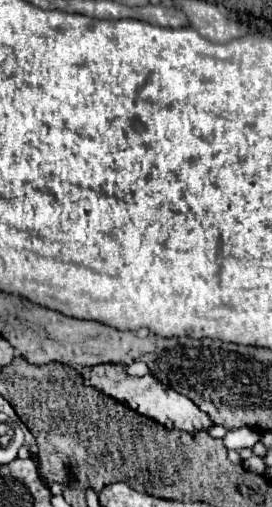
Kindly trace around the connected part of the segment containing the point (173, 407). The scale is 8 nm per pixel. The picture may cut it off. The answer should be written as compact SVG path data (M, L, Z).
M102 363L102 365L94 365L94 367L84 367L80 371L80 375L86 385L96 387L104 395L120 401L122 405L138 411L140 415L146 415L146 417L158 421L160 425L164 425L168 429L180 429L180 431L194 433L194 431L206 431L212 425L210 417L206 413L202 413L186 395L164 385L150 373L144 377L134 377L134 375L128 375L126 367L120 363Z

